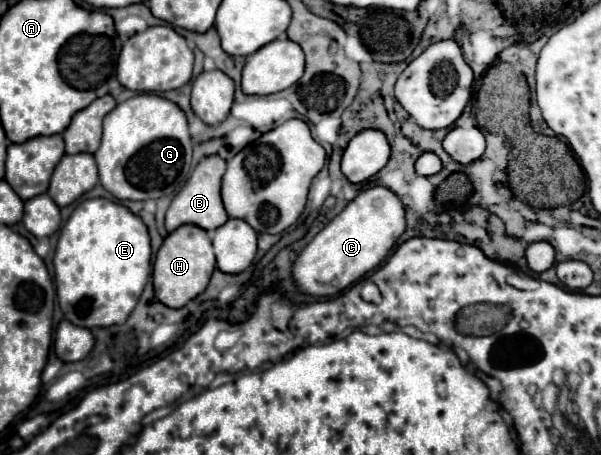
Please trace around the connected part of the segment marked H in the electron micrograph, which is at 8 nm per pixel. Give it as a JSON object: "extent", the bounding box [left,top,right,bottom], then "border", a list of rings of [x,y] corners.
{"extent":[152,224,216,308],"border":[[[192,224],[176,228],[164,238],[164,244],[154,260],[152,278],[154,278],[156,298],[170,308],[182,308],[184,304],[194,300],[200,292],[204,292],[214,268],[216,268],[216,256],[206,230]]]}

